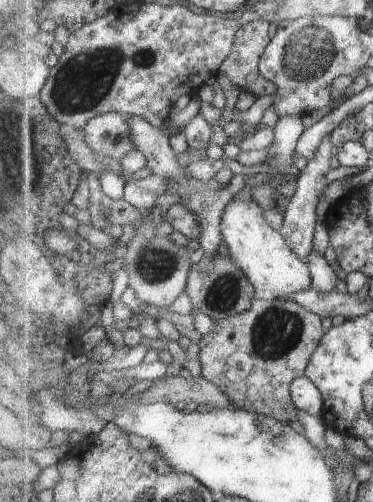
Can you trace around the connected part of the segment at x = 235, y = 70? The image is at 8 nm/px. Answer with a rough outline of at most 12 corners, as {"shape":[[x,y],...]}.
{"shape":[[266,20],[243,23],[221,65],[238,89],[274,92],[259,68],[271,40]]}

